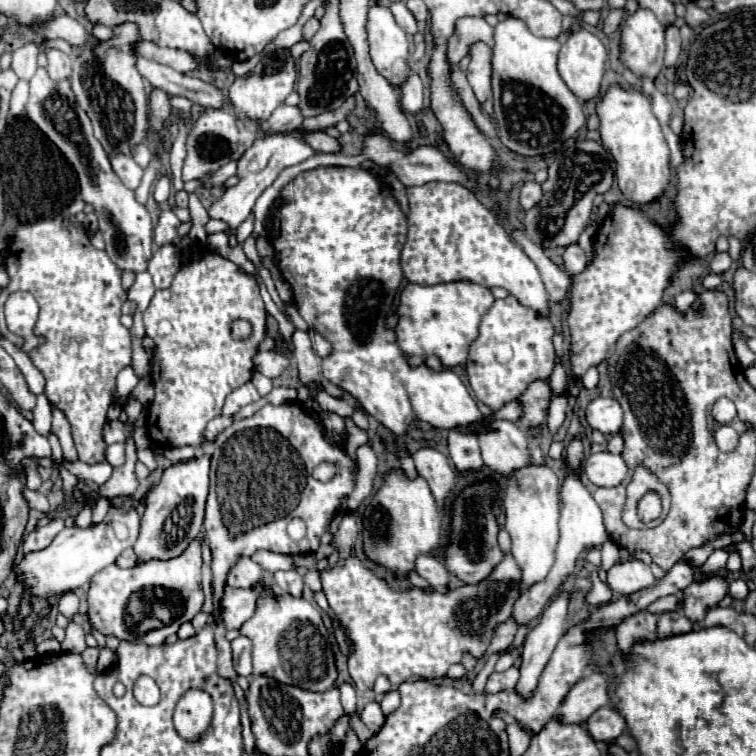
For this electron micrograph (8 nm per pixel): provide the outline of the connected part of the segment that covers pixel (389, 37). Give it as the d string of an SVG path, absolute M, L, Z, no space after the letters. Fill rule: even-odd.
M372 4L368 10L368 42L376 70L392 84L402 86L410 74L408 38L396 24L388 6Z

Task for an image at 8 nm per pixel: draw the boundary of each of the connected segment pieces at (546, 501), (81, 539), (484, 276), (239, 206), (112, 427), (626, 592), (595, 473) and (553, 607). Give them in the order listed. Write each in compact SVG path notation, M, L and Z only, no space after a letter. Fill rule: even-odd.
M530 464L528 468L520 468L508 478L506 498L506 524L512 538L512 556L522 572L520 588L528 590L536 582L544 580L554 564L554 552L558 544L558 518L560 518L560 480L548 466Z
M112 506L100 524L92 524L88 528L78 526L64 528L46 550L30 552L28 556L24 556L22 564L18 566L22 580L30 588L32 596L44 596L44 598L52 598L68 590L82 588L86 582L90 582L90 578L96 572L116 562L116 558L126 548L134 546L138 532L140 532L140 516L134 506L128 510Z
M432 182L424 186L412 186L406 190L410 214L408 214L408 240L402 250L402 270L404 276L420 286L434 286L444 282L468 280L486 288L506 288L522 306L532 308L542 318L550 318L548 292L544 290L540 272L536 264L518 248L504 228L494 220L494 216L474 198L474 194L456 182Z
M350 96L340 108L336 110L330 110L330 112L324 112L320 116L314 116L314 118L304 118L304 122L290 134L280 134L280 136L262 136L262 138L256 138L256 142L242 154L242 158L238 160L238 170L236 170L236 176L240 178L240 182L232 188L228 188L208 210L210 218L216 218L216 220L222 220L228 224L228 244L230 248L234 248L238 244L236 240L236 228L250 216L258 196L276 180L276 176L288 168L288 166L294 166L294 164L300 164L304 160L308 160L314 150L310 148L310 144L304 142L304 136L310 134L310 132L324 132L326 128L330 126L336 126L336 122L348 118L356 108L356 100L354 96Z
M114 420L114 422L108 422L104 426L104 440L108 444L114 444L114 442L124 442L126 440L126 434L124 434L124 424L120 420Z
M632 558L630 562L624 562L624 564L614 564L610 570L608 570L608 586L622 594L622 596L630 596L642 588L648 588L654 584L654 574L650 570L648 564Z
M596 452L584 460L582 470L590 478L592 484L612 488L612 486L622 484L622 480L626 478L628 466L620 454Z
M558 596L548 604L542 614L538 626L534 626L524 642L522 652L522 666L520 666L520 680L514 692L522 698L530 698L538 688L540 674L550 660L560 636L564 634L564 618L568 610L568 598Z

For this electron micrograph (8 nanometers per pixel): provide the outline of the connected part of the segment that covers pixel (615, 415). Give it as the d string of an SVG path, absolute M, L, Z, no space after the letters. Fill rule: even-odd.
M596 398L586 410L590 428L600 430L604 436L616 434L622 428L622 406L616 398Z

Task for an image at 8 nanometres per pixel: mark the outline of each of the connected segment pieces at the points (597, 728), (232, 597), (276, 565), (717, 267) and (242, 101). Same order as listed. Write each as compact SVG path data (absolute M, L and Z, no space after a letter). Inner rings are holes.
M604 706L604 708L596 710L588 718L586 728L594 740L602 740L602 742L612 742L628 730L624 716L612 706Z
M226 588L224 590L224 600L220 602L222 606L222 620L228 630L240 628L246 620L250 620L256 612L256 602L258 602L258 592L254 588Z
M256 552L252 556L252 560L256 560L262 568L270 570L270 572L278 572L278 570L296 570L298 564L294 562L292 556L286 554L274 554L274 552Z
M724 252L724 254L716 254L716 256L714 256L710 268L712 268L712 272L722 274L722 272L726 272L726 270L730 268L730 264L732 264L732 258L728 256L728 252Z
M280 50L264 56L248 76L236 78L228 90L228 100L232 104L234 114L240 120L266 120L294 90L294 84L296 84L294 64L296 62L290 56L290 50Z

